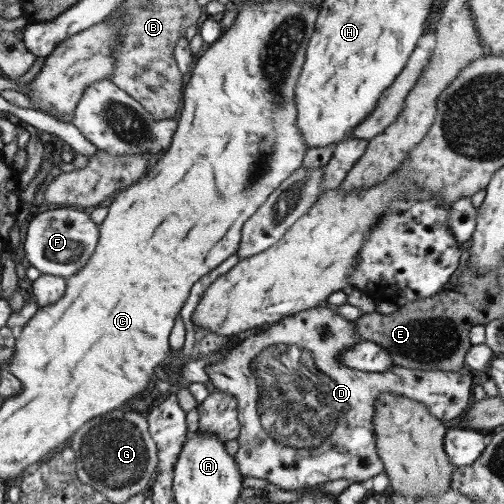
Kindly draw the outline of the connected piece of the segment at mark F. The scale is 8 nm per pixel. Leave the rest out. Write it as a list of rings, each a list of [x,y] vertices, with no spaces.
[[[55,207],[41,211],[27,224],[22,243],[24,256],[39,272],[67,279],[90,259],[100,235],[99,229],[100,225],[93,223],[89,215],[79,209]]]

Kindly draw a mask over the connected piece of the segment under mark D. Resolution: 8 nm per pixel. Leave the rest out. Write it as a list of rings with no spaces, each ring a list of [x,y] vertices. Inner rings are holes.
[[[319,304],[318,306],[296,312],[291,316],[283,317],[280,321],[269,324],[261,332],[257,331],[254,335],[249,335],[249,337],[243,339],[235,347],[225,350],[224,353],[221,353],[222,357],[213,364],[205,366],[208,380],[213,384],[214,388],[234,396],[237,401],[236,411],[240,429],[238,437],[235,439],[238,442],[239,448],[232,457],[242,477],[253,476],[253,478],[263,478],[263,480],[267,480],[270,483],[270,486],[277,485],[283,490],[307,489],[323,485],[323,483],[329,482],[329,480],[339,480],[339,478],[347,478],[351,480],[352,484],[355,484],[355,481],[362,483],[384,470],[375,450],[375,435],[372,423],[374,418],[374,402],[381,394],[391,393],[392,395],[416,400],[417,403],[424,404],[424,407],[441,422],[459,416],[459,414],[462,414],[469,407],[472,401],[471,379],[469,376],[458,372],[415,370],[395,365],[389,366],[384,371],[377,372],[363,372],[347,368],[344,364],[340,363],[338,356],[344,351],[344,348],[353,346],[353,344],[359,341],[361,340],[354,329],[353,321],[343,318],[337,312],[334,312],[332,307]]]

